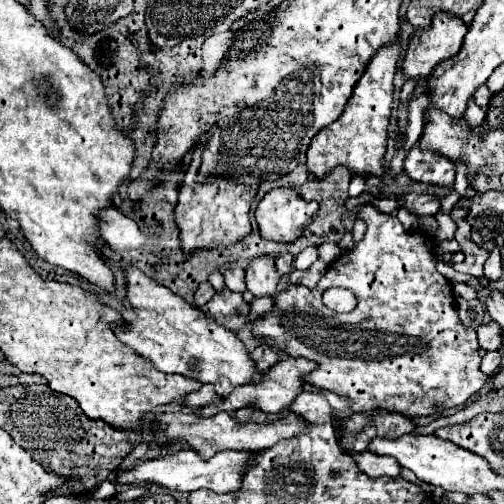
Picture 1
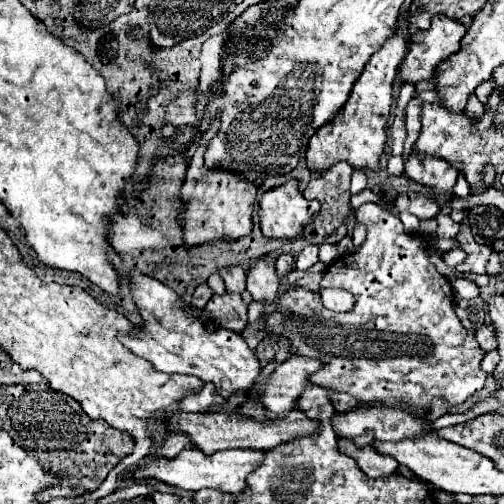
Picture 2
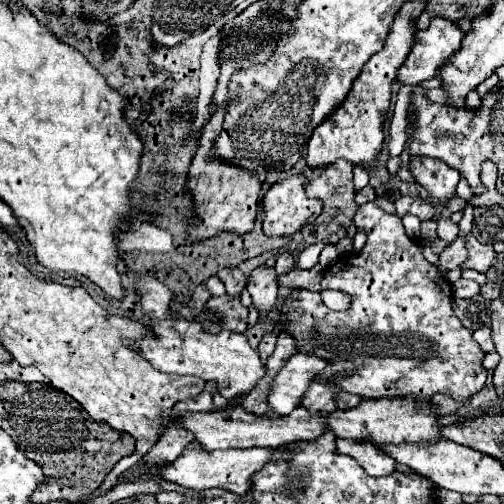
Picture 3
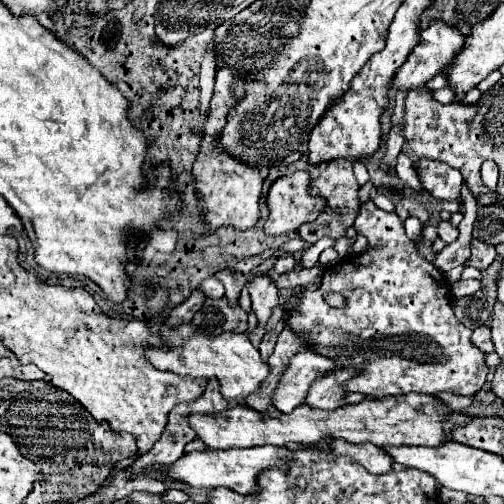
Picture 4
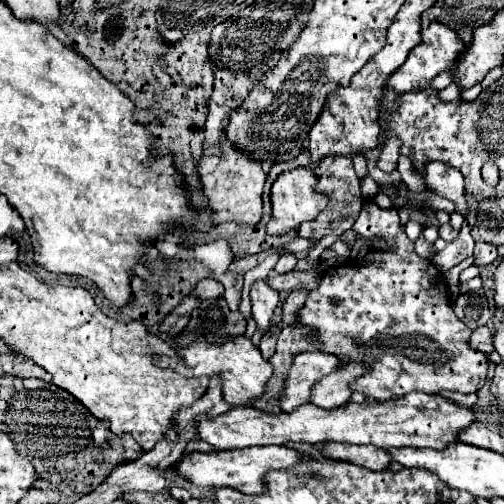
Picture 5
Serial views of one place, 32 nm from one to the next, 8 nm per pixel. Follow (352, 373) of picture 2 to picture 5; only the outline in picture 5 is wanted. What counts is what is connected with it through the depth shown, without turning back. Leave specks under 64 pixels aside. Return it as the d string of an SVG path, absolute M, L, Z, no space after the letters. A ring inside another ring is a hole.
M372 200L364 202L364 208L360 216L354 222L354 230L360 236L366 236L368 240L382 238L386 242L386 248L382 250L370 250L360 260L346 260L338 266L330 266L320 280L320 286L312 292L308 292L308 298L300 312L296 314L294 324L308 326L316 332L316 340L320 342L320 352L328 352L334 356L340 356L342 364L348 360L356 360L370 366L370 372L366 376L356 378L356 382L350 384L352 390L366 394L372 400L388 400L396 396L404 396L408 392L426 392L426 394L438 394L442 390L452 392L478 392L486 382L488 372L488 360L486 354L470 348L470 328L466 328L462 322L458 322L450 294L448 284L440 282L444 280L442 272L428 260L420 258L414 252L414 242L404 234L404 226L400 224L398 210L382 210ZM332 298L338 298L340 302L334 304ZM462 324L462 326L452 326Z

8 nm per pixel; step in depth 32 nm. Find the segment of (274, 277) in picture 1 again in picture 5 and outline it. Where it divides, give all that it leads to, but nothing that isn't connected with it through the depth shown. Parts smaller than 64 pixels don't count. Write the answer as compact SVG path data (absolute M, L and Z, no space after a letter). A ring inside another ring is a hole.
M256 280L252 284L250 298L252 298L252 316L258 322L258 330L266 332L270 326L274 308L280 304L278 292L268 284L268 280Z

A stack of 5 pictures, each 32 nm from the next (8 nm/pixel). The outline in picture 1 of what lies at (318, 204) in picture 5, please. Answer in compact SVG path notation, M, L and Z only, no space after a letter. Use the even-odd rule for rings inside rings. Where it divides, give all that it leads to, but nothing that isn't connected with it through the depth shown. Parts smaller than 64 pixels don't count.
M276 188L268 192L254 210L260 236L284 244L300 238L316 212L318 206L302 200L294 188Z

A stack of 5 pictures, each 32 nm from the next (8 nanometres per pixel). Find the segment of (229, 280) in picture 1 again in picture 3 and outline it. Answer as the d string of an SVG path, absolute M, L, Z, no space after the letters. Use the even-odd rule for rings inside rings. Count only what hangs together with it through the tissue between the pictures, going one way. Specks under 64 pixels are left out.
M222 268L218 270L220 280L226 284L226 294L234 296L246 288L246 274L240 268Z

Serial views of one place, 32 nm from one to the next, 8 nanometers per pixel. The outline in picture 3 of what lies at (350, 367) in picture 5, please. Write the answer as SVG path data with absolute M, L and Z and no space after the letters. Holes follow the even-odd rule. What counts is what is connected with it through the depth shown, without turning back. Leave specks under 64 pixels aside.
M312 382L308 392L304 392L304 400L300 402L300 406L306 408L310 414L316 414L316 412L330 414L336 408L336 398L334 398L336 392L338 388L332 384Z

